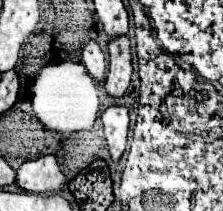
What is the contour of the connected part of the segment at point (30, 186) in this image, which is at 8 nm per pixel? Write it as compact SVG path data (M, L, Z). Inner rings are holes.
M42 156L24 162L16 170L16 184L26 192L48 194L60 190L66 184L66 178L56 162L56 156Z

